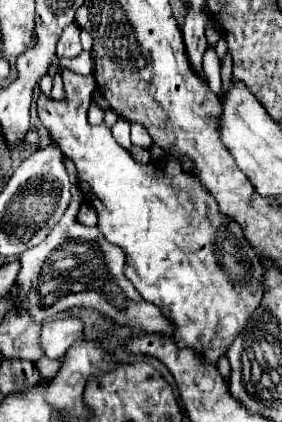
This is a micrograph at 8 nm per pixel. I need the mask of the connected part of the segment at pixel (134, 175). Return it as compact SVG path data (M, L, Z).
M82 83L80 87L76 87L76 91L66 93L66 97L60 99L60 101L50 99L50 97L46 97L44 93L40 93L40 97L38 97L38 101L36 101L36 103L38 103L38 117L40 117L42 125L46 127L46 131L50 133L52 141L62 149L64 155L68 155L68 159L74 161L76 171L78 171L78 187L80 187L80 191L84 193L84 199L86 199L86 201L90 201L90 199L98 199L98 201L100 201L100 203L90 203L90 205L92 205L92 207L96 209L96 213L98 213L98 229L100 229L100 233L102 233L112 245L118 245L118 247L126 253L126 265L124 265L124 275L126 275L126 279L138 289L138 293L140 293L146 301L150 301L150 303L154 303L156 307L160 307L160 311L164 311L164 317L170 317L170 319L174 321L174 325L176 325L174 339L176 339L178 347L192 347L194 351L202 353L204 359L206 359L208 363L216 365L218 357L224 355L224 353L228 351L232 339L236 339L236 335L244 329L244 323L246 323L248 315L260 305L260 295L262 295L260 281L264 279L264 269L262 269L260 257L258 257L256 249L246 241L246 237L244 237L244 233L242 233L242 227L236 225L234 219L230 219L230 217L226 217L226 215L220 213L216 199L210 197L208 189L200 183L198 177L184 173L182 167L180 167L176 161L138 163L138 161L132 159L130 151L126 151L124 147L120 147L120 145L116 143L116 139L112 137L112 133L108 131L108 127L92 127L92 125L88 123L88 119L86 119L86 113L88 113L88 107L90 107L90 95L92 95L92 87L88 87L88 85L84 85L84 83Z

